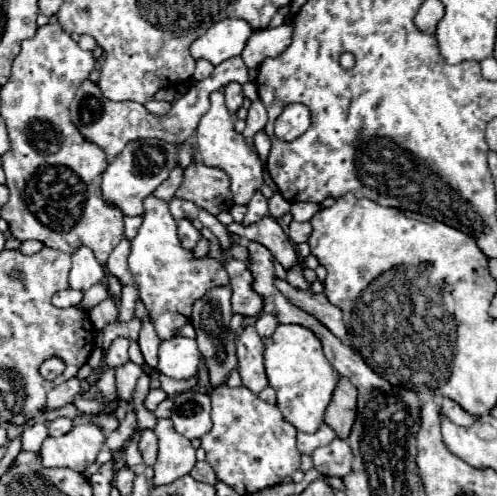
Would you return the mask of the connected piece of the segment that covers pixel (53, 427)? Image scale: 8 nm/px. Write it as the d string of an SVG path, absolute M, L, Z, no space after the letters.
M59 417L59 419L55 419L55 421L49 423L49 435L51 435L51 437L61 437L61 435L65 435L67 431L71 431L71 427L73 427L73 421Z

